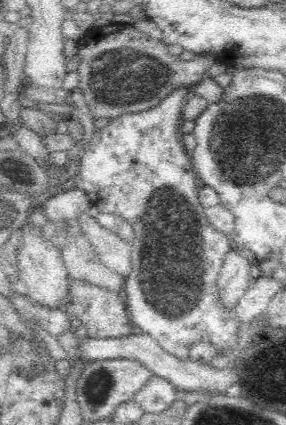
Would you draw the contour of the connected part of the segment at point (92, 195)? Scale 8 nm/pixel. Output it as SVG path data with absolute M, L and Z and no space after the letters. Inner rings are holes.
M180 86L179 89L175 89L173 93L169 93L165 99L161 100L159 105L155 105L152 109L147 109L146 111L139 113L125 113L119 118L113 119L106 128L97 129L93 134L91 141L85 142L87 144L87 150L82 153L83 157L80 161L78 174L75 175L70 182L73 187L85 191L89 200L91 200L92 205L100 212L117 214L132 225L132 230L134 231L134 236L131 240L131 243L133 244L131 259L132 269L129 275L125 278L125 283L123 285L123 295L127 302L126 305L128 306L130 321L136 332L149 335L164 351L167 351L167 353L170 353L170 355L173 355L178 359L189 359L189 351L195 343L209 342L215 349L221 352L229 349L229 347L235 347L235 343L237 343L236 312L227 314L227 312L221 308L221 304L219 304L218 287L218 277L220 275L221 266L224 264L224 259L227 253L232 250L230 246L231 238L215 230L207 221L205 207L203 207L203 204L201 204L199 196L197 195L199 189L198 177L195 176L189 153L185 151L185 147L182 143L182 110L190 94L191 92L189 92L187 86Z

